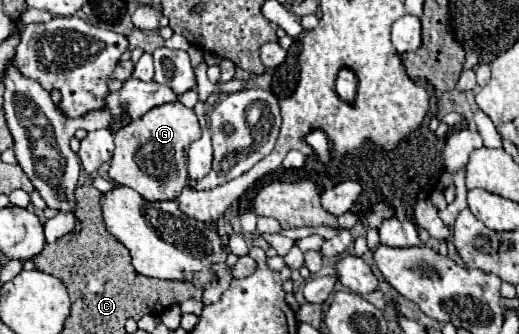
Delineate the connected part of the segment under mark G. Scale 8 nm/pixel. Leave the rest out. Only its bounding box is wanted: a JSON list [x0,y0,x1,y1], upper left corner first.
[109,103,201,201]

